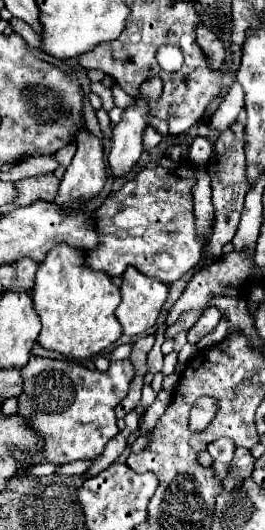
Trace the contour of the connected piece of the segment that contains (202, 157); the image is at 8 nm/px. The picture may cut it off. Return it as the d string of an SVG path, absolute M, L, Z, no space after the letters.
M195 138L191 144L191 150L189 150L189 158L195 164L207 164L211 158L211 152L213 152L211 142L207 142L205 138Z

